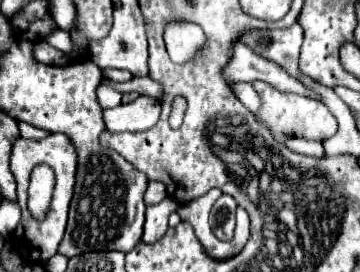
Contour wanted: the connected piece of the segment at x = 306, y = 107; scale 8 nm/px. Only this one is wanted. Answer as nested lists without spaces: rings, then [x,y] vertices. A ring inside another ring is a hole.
[[[256,82],[254,88],[262,98],[262,110],[260,110],[262,114],[258,114],[258,120],[262,120],[274,134],[300,134],[300,136],[306,136],[312,140],[320,140],[320,138],[328,138],[336,132],[336,128],[338,128],[336,118],[332,116],[332,112],[328,112],[328,108],[320,100],[308,100],[306,96],[298,96],[296,102],[286,102],[286,94],[278,92],[270,84]]]

